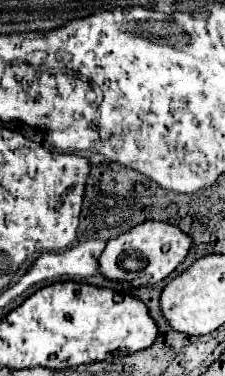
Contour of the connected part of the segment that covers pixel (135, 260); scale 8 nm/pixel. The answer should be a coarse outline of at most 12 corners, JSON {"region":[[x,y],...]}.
{"region":[[148,220],[106,244],[100,274],[156,284],[192,236]]}

